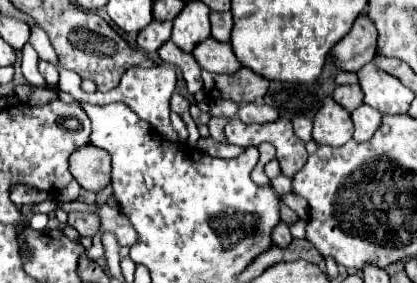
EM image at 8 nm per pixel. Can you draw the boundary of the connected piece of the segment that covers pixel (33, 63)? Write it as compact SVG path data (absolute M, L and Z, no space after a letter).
M27 42L27 44L23 46L21 56L23 56L23 58L21 58L21 72L23 72L23 76L27 78L27 82L29 82L31 86L45 86L47 82L43 80L43 76L41 76L38 68L39 56L37 50L31 46L31 42Z

